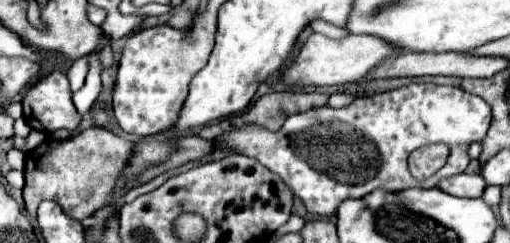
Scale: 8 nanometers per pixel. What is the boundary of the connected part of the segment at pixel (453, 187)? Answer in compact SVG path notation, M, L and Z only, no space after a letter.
M461 173L457 177L449 177L445 181L441 181L439 189L453 195L453 197L481 197L485 191L487 183L481 175L467 175Z

